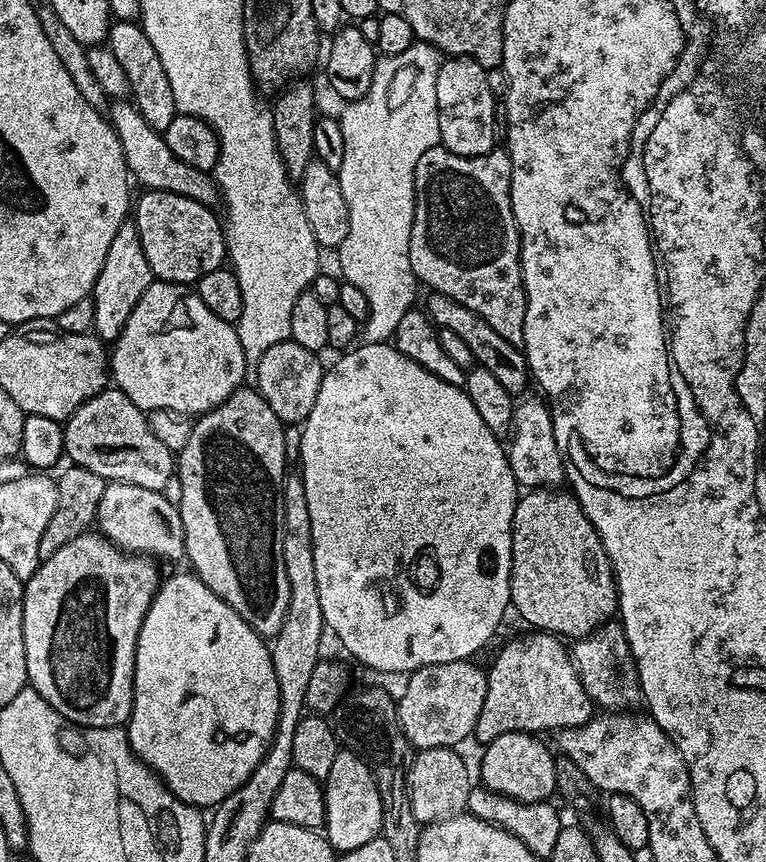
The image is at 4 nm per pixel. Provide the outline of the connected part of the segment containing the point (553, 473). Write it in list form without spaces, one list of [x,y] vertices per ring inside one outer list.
[[[536,395],[537,397],[527,396],[520,398],[525,398],[525,400],[517,399],[512,409],[512,430],[506,444],[510,470],[521,489],[546,488],[552,490],[563,485],[566,480],[564,456],[554,438],[552,410],[539,395]]]

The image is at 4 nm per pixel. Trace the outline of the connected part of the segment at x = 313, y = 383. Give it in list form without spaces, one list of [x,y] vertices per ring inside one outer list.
[[[289,338],[278,342],[278,346],[270,346],[270,350],[266,350],[266,354],[262,354],[262,358],[254,365],[255,387],[285,426],[303,425],[310,410],[314,410],[314,401],[318,398],[326,371],[325,365],[320,365],[320,359],[317,353],[306,350],[306,346],[298,346],[298,342]]]

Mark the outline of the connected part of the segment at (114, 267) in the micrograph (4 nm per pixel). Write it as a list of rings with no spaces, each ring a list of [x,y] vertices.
[[[125,222],[118,226],[118,234],[114,234],[110,250],[106,250],[106,262],[102,262],[102,270],[92,287],[92,332],[105,342],[116,341],[122,334],[122,326],[126,326],[126,318],[130,318],[130,310],[138,306],[138,298],[146,294],[153,279],[150,262],[146,262],[146,253],[142,251],[142,238],[138,238],[135,223]]]

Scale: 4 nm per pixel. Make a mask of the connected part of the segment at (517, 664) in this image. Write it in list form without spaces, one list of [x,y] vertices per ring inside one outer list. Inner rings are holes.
[[[536,630],[531,634],[533,636],[525,640],[510,641],[497,654],[492,668],[487,669],[486,702],[482,702],[482,714],[478,714],[474,733],[474,740],[480,746],[511,732],[545,734],[577,728],[594,715],[592,700],[578,678],[578,670],[572,665],[569,645],[550,632]]]

